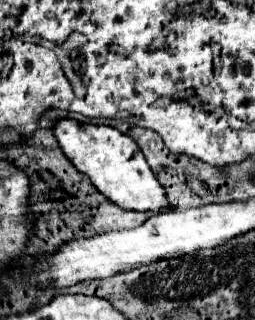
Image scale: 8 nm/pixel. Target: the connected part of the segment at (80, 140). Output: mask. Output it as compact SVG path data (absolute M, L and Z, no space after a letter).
M70 119L58 121L54 127L54 135L64 155L72 161L72 165L80 173L88 175L92 185L118 207L126 211L150 211L150 213L170 211L164 187L154 177L140 147L130 135L120 133L118 129L108 125L84 125Z

